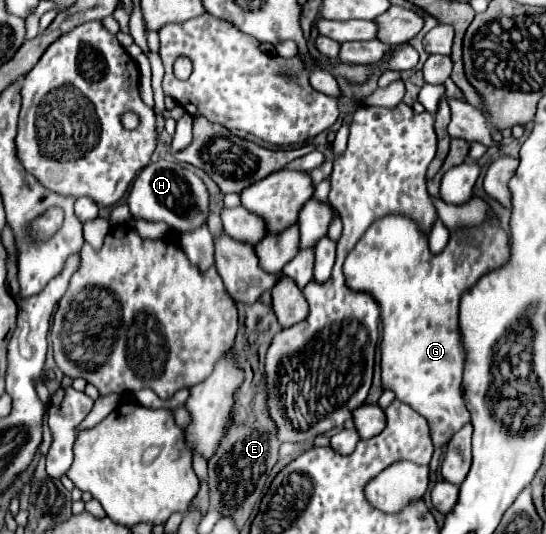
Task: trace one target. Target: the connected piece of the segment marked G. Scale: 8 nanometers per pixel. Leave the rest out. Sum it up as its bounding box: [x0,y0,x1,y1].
[343,213,509,447]

